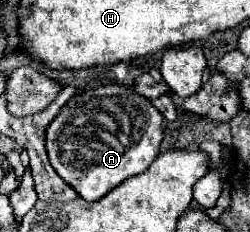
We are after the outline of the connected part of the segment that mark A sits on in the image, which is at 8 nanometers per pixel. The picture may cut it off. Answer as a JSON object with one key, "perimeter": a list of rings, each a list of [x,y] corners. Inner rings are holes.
{"perimeter":[[[102,85],[74,95],[46,129],[46,149],[56,173],[84,199],[98,201],[122,181],[146,171],[162,143],[164,117],[126,85]]]}

